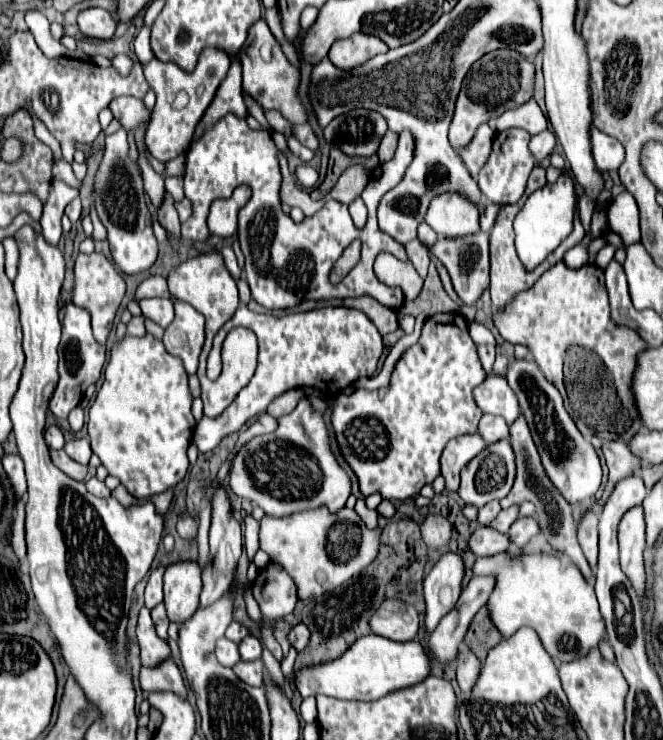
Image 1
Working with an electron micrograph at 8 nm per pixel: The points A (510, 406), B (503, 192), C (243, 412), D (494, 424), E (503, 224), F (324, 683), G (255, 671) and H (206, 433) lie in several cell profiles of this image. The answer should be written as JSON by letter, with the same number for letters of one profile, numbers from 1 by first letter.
{"A":1,"B":2,"C":3,"D":4,"E":5,"F":6,"G":7,"H":3}

